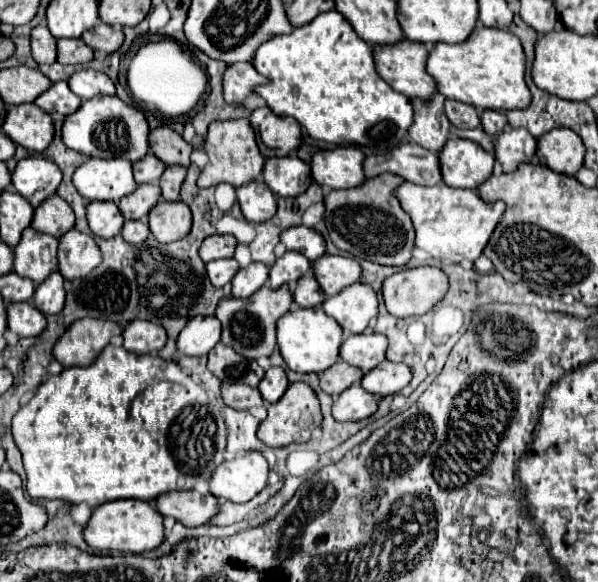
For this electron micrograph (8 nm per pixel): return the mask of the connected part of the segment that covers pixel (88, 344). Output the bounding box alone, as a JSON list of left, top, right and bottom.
[52,318,122,368]

